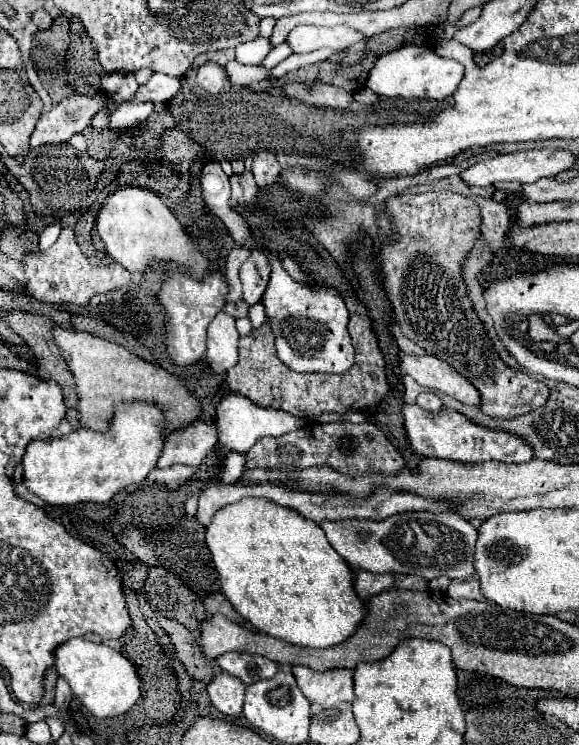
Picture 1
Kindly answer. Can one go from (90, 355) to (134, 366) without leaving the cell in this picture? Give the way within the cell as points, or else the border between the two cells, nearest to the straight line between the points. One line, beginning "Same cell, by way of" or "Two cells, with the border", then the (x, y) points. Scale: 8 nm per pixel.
Same cell, by way of (111, 367)

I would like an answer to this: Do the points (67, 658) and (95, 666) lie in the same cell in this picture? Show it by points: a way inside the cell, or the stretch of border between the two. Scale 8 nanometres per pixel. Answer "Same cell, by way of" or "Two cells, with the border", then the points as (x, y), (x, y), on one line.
Same cell, by way of (72, 649)

